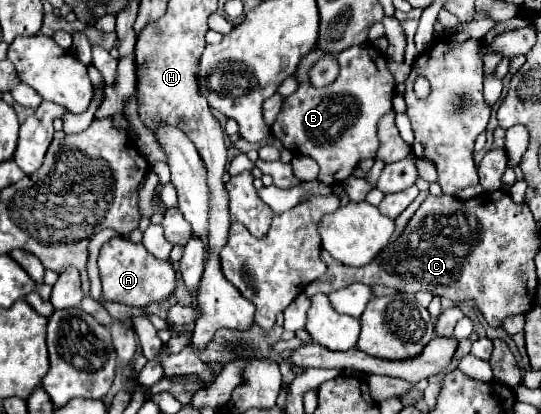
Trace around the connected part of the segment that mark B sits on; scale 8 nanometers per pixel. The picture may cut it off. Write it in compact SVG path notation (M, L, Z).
M369 44L367 46L351 46L339 54L335 54L339 62L339 76L325 88L315 88L309 80L311 68L325 56L323 50L311 52L303 64L299 64L299 72L295 78L299 80L299 90L285 98L285 104L275 120L281 128L281 134L273 134L281 140L281 144L295 152L305 154L317 160L321 166L319 182L333 186L351 176L353 168L363 158L375 158L379 140L377 140L377 120L393 108L391 100L395 94L395 80L385 66L383 54Z

